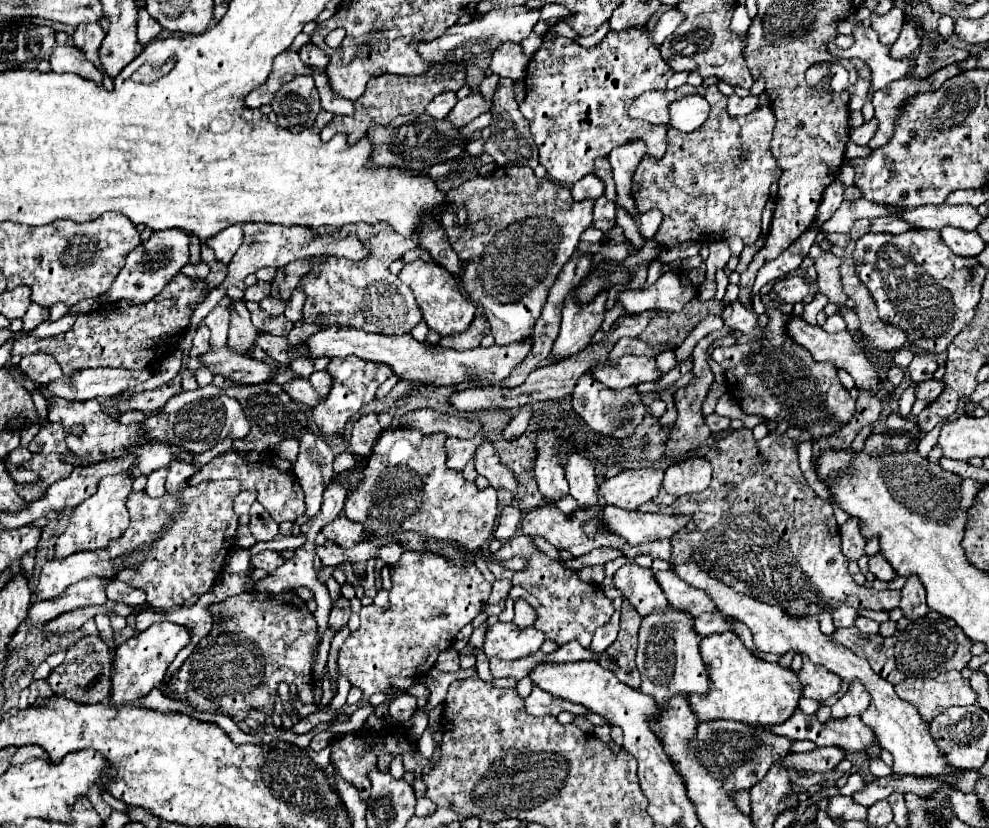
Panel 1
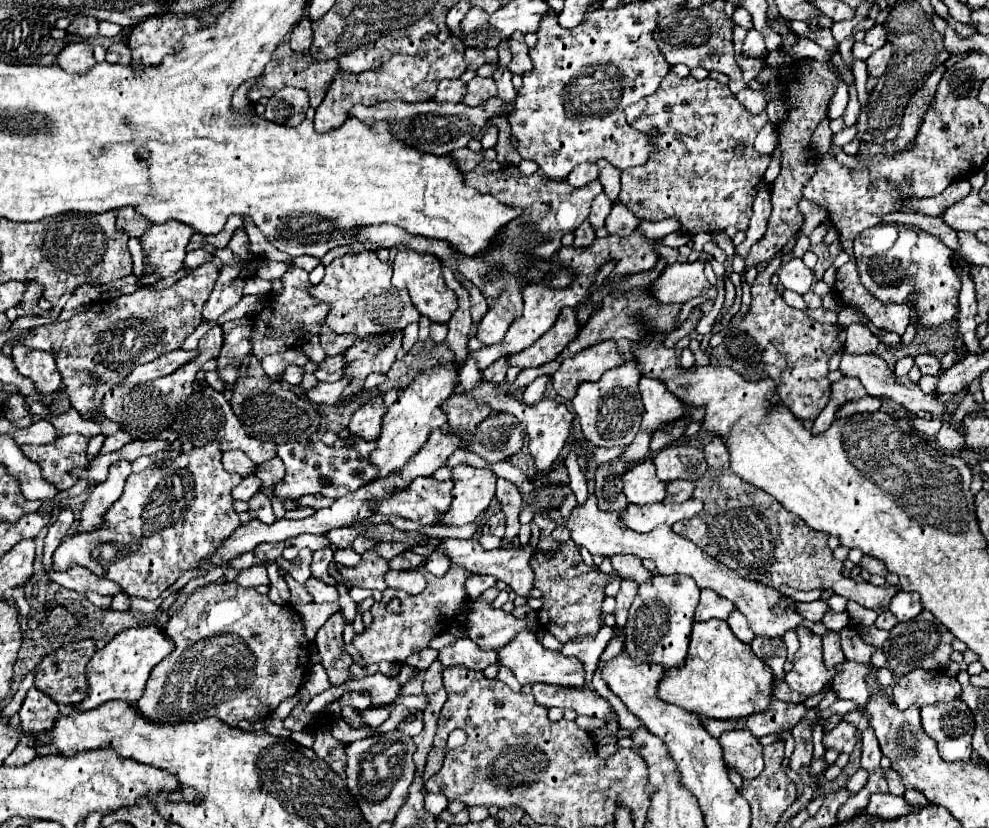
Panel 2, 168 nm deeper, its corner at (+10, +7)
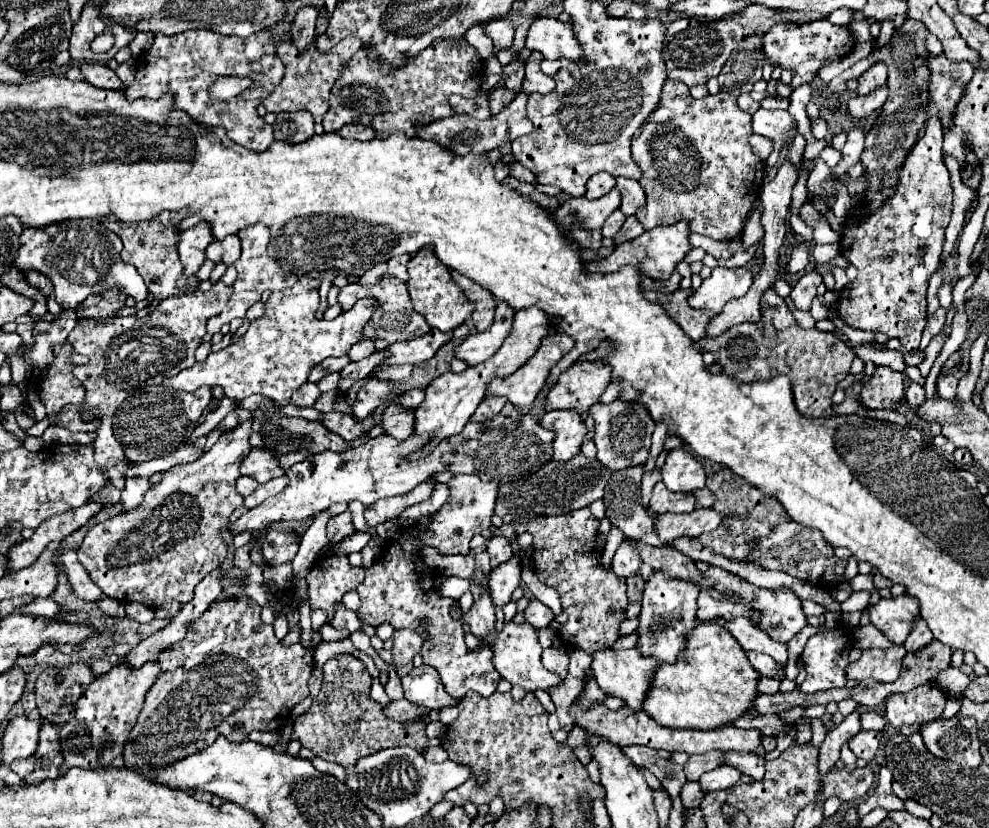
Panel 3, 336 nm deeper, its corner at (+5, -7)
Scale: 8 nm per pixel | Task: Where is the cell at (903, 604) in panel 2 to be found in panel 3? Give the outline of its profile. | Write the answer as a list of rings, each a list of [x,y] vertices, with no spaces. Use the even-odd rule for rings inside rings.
[[[915,617],[913,625],[911,625],[911,633],[909,633],[909,637],[905,639],[903,645],[905,645],[907,651],[917,651],[917,647],[923,647],[931,639],[933,639],[933,635],[931,635],[927,623],[921,617]]]

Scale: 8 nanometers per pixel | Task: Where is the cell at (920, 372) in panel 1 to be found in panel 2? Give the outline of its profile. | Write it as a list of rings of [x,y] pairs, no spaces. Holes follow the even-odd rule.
[[[918,355],[914,363],[920,367],[922,375],[938,375],[940,371],[940,359],[934,355]]]

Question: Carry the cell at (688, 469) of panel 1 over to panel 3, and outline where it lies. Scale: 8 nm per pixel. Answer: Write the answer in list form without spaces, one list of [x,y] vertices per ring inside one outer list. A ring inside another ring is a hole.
[[[683,447],[673,449],[667,455],[667,461],[665,461],[661,473],[663,473],[663,483],[667,485],[669,491],[691,493],[695,489],[705,487],[703,465],[691,453],[687,453]]]

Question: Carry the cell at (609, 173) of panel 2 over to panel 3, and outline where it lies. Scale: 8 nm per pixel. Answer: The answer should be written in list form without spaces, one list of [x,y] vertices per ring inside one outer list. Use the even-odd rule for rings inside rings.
[[[617,177],[617,185],[615,185],[623,197],[621,201],[621,213],[625,215],[633,215],[643,203],[645,203],[645,193],[639,185],[639,181],[633,179],[625,179],[625,177]]]

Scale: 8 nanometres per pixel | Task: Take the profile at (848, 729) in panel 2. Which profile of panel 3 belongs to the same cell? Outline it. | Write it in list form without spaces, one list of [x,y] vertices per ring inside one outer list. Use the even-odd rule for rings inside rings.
[[[861,731],[857,733],[853,739],[849,739],[849,749],[865,761],[871,761],[877,753],[877,745],[881,741],[883,733],[875,733],[875,731]]]

